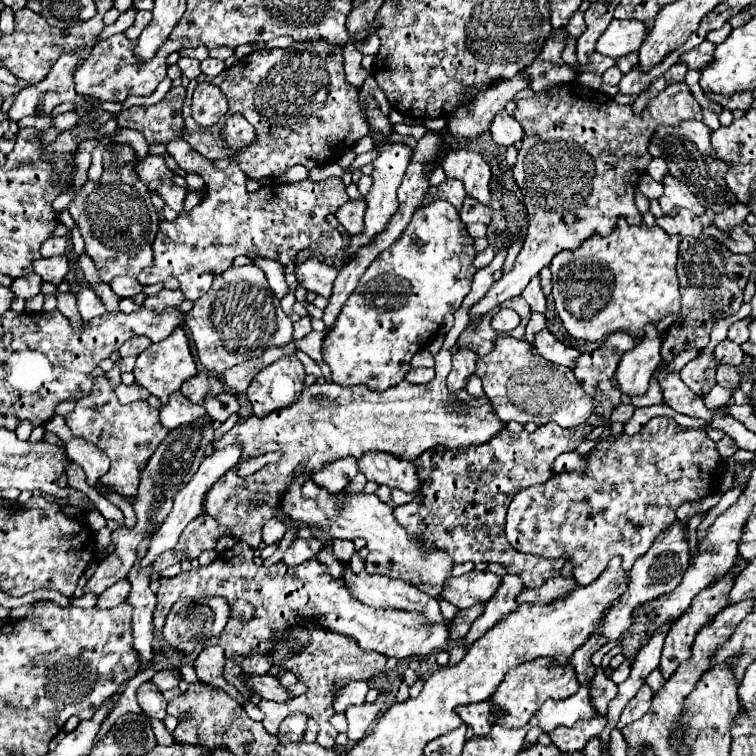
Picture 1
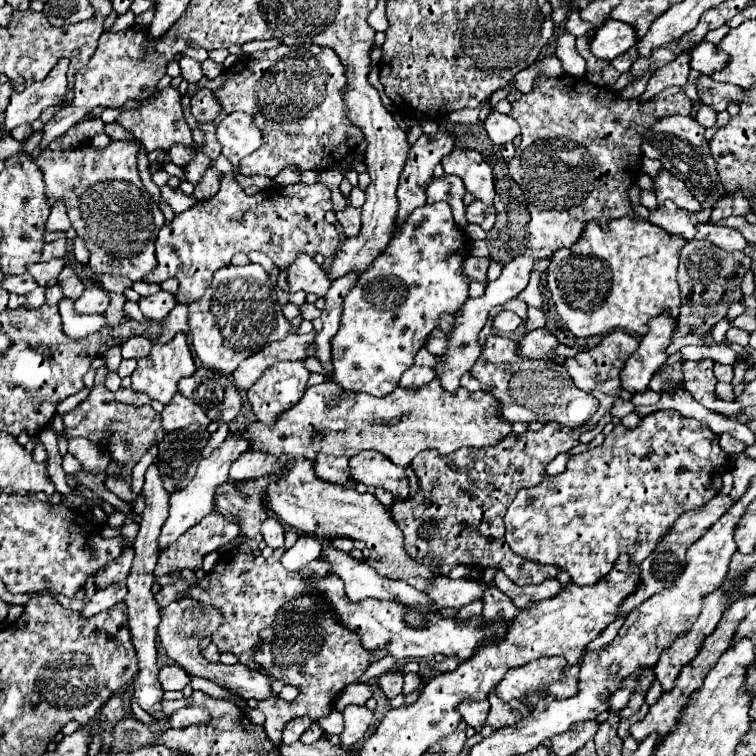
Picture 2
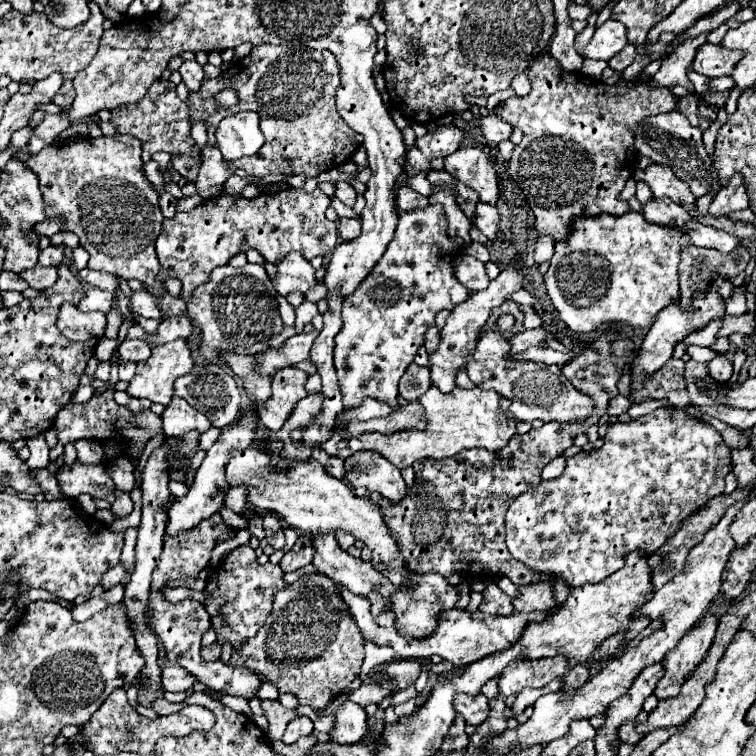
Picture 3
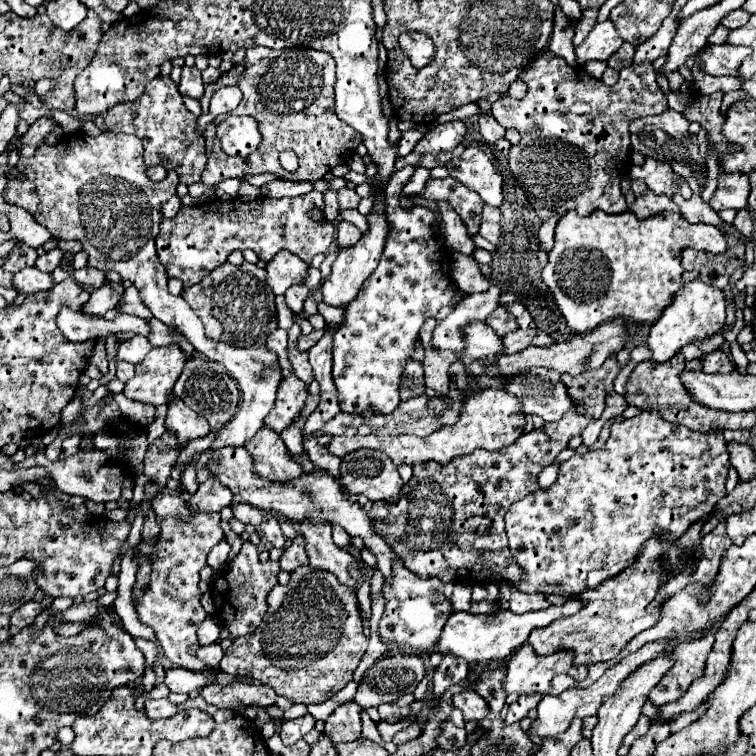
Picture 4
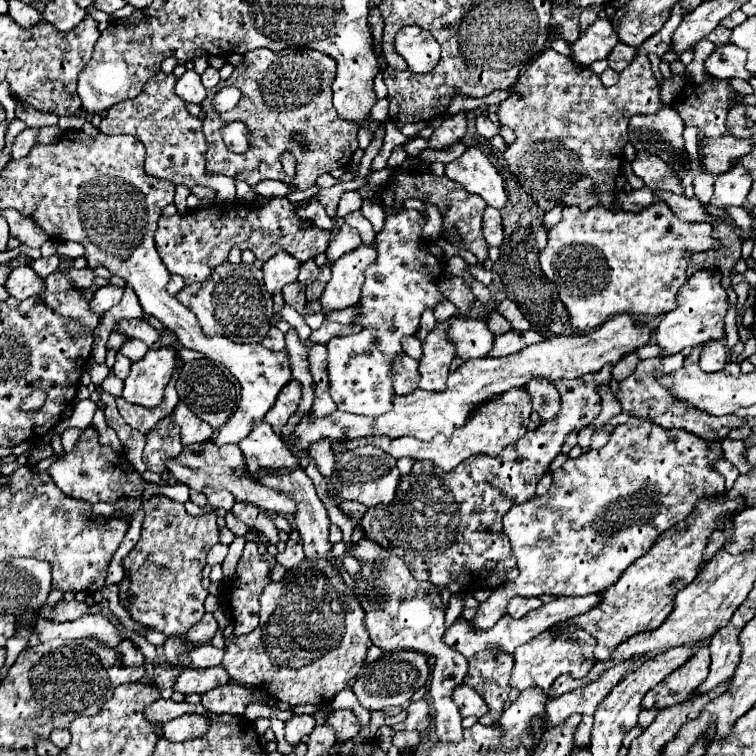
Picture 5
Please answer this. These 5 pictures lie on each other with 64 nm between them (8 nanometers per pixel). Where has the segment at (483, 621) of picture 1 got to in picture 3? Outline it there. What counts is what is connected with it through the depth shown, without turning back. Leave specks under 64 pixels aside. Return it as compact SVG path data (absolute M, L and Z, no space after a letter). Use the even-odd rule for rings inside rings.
M492 582L484 592L482 592L484 600L480 604L480 612L488 612L492 616L510 616L514 614L512 602L508 600L508 596Z

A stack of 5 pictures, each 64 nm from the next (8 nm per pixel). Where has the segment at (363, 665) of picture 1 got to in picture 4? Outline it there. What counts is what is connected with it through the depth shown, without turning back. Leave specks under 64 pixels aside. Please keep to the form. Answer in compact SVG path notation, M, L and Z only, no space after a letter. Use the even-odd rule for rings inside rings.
M302 566L292 572L290 584L274 586L268 594L268 612L254 634L240 636L220 662L220 670L236 674L236 676L250 676L262 684L268 684L280 696L288 696L294 704L316 704L326 702L338 690L342 690L354 676L364 652L368 646L368 636L364 632L356 590L346 588L332 576L330 572L314 570L312 566Z

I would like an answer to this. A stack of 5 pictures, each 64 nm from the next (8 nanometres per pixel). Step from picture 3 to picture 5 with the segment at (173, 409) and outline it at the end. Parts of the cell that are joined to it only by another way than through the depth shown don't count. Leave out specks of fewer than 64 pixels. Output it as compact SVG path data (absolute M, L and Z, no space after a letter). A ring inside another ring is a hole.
M178 402L178 406L172 410L172 420L176 420L176 424L180 426L180 438L182 438L182 446L194 444L194 442L204 442L208 438L212 438L214 430L204 422L198 420L198 416L182 402Z

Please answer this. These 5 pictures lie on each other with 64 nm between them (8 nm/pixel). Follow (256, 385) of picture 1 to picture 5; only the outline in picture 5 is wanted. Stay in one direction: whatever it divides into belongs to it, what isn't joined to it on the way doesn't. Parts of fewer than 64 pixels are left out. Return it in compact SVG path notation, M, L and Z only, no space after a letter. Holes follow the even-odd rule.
M290 380L288 388L280 390L280 396L272 408L272 412L268 412L268 416L264 418L276 434L280 434L282 426L290 420L290 416L298 410L298 404L302 400L302 392L300 392L300 382Z

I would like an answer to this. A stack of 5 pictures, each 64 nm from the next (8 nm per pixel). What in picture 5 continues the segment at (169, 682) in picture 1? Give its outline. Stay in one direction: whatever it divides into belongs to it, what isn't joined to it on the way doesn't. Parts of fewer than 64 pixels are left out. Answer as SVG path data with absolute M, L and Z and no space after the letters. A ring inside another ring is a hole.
M214 666L214 668L184 668L180 670L176 682L174 682L174 692L182 692L182 694L204 694L216 686L226 684L230 678L226 674L226 670L222 666Z

